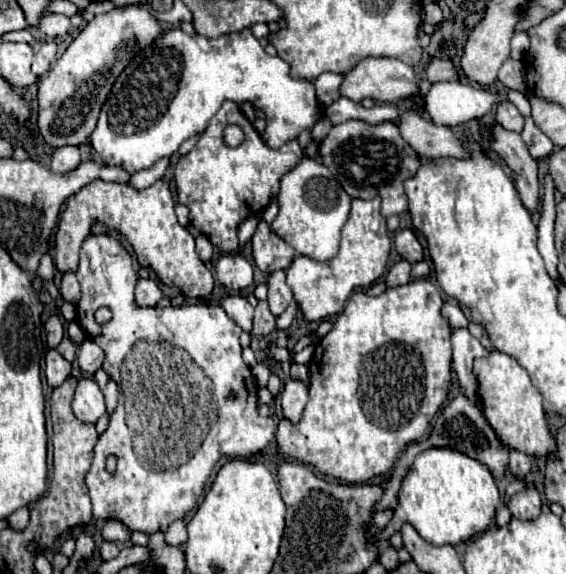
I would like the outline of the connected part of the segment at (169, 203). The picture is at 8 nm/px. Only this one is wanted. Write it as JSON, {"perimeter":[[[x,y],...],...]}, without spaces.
{"perimeter":[[[158,179],[154,185],[142,191],[136,191],[128,183],[92,181],[66,201],[60,215],[60,223],[54,233],[56,269],[60,273],[74,273],[78,269],[82,243],[90,235],[92,223],[102,223],[108,231],[122,235],[130,243],[138,265],[152,269],[162,285],[176,287],[186,297],[210,295],[214,289],[214,277],[198,257],[190,231],[178,223],[174,207],[176,201],[170,183],[164,179]]]}

